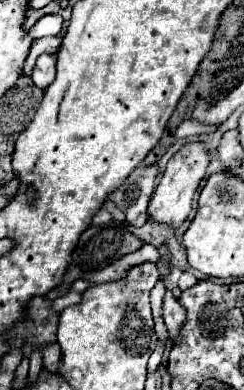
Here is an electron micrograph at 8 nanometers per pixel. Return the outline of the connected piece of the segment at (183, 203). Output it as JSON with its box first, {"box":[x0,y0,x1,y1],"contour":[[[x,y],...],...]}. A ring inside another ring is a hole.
{"box":[149,142,209,226],"contour":[[[187,142],[165,166],[165,172],[161,176],[161,182],[157,184],[151,202],[149,202],[149,216],[155,218],[157,222],[169,224],[169,226],[179,226],[191,212],[193,204],[193,194],[203,180],[205,172],[209,166],[209,152],[205,148],[205,142]]]}

